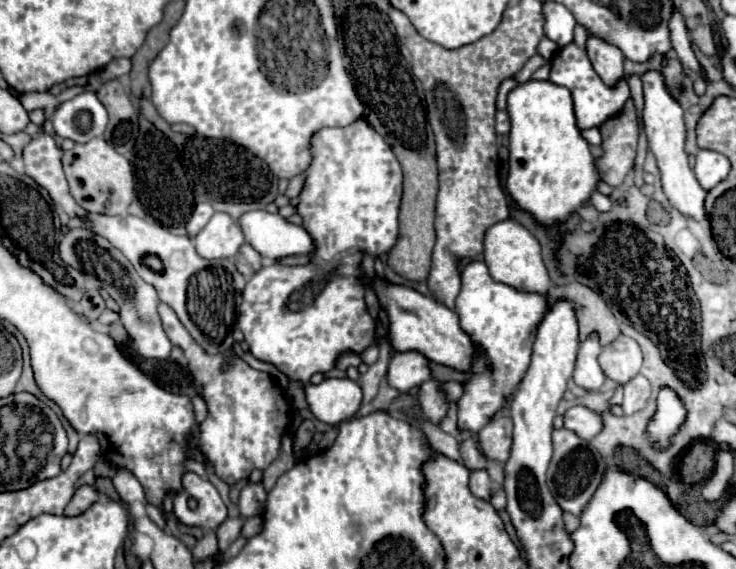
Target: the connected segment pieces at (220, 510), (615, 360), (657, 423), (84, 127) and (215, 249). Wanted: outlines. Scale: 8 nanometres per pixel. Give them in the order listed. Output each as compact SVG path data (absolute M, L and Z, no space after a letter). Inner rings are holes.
M193 472L183 476L183 492L173 500L175 516L187 526L199 526L205 530L215 530L227 520L227 506L223 504L217 488ZM189 500L195 500L197 506L191 508Z
M619 336L611 344L607 344L599 354L599 364L603 374L615 380L617 384L625 384L633 376L637 376L641 362L643 362L641 348L629 336Z
M663 386L657 394L657 408L651 416L645 432L655 450L667 450L671 446L671 436L677 434L681 424L687 418L687 408L681 400L681 396L669 388Z
M83 92L59 104L51 118L51 124L57 136L83 144L99 136L105 140L109 115L95 92Z
M217 212L195 238L195 250L203 260L224 260L235 258L243 242L243 232L239 232L239 224L235 224L235 218Z

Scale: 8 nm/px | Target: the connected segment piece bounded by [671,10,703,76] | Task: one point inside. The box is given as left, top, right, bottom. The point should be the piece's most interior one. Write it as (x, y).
(681, 43)

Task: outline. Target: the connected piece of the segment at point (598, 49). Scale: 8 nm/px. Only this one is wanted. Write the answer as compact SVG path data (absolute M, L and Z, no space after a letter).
M589 36L587 54L605 86L615 88L623 80L623 54L619 52L619 48L603 44L603 40L595 40L595 36Z

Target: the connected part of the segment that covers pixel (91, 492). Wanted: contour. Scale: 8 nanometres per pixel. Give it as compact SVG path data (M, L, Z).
M81 486L81 488L77 488L71 502L67 504L65 516L79 516L87 508L91 508L97 500L99 500L99 494L97 494L97 490L93 486Z

